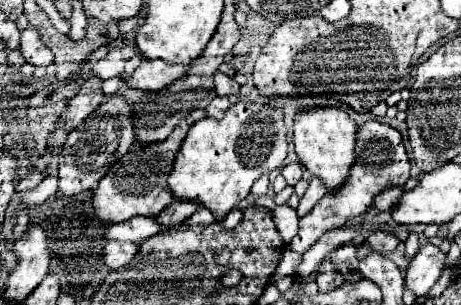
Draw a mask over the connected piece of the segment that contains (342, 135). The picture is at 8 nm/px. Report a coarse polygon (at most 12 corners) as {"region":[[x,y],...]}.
{"region":[[344,108],[294,116],[304,168],[336,190],[354,164],[356,122]]}

